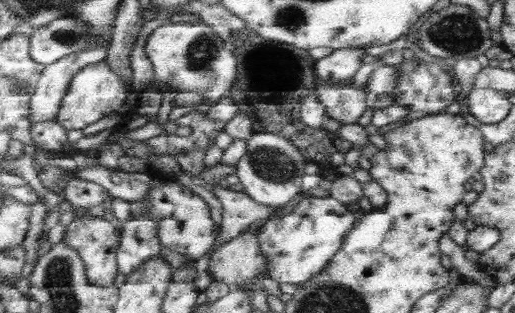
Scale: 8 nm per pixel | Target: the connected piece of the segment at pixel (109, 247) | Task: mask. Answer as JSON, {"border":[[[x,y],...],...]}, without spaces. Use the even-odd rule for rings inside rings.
{"border":[[[76,217],[67,226],[63,241],[72,246],[83,257],[88,279],[92,284],[102,287],[114,286],[119,273],[118,250],[121,246],[121,231],[102,217]]]}

